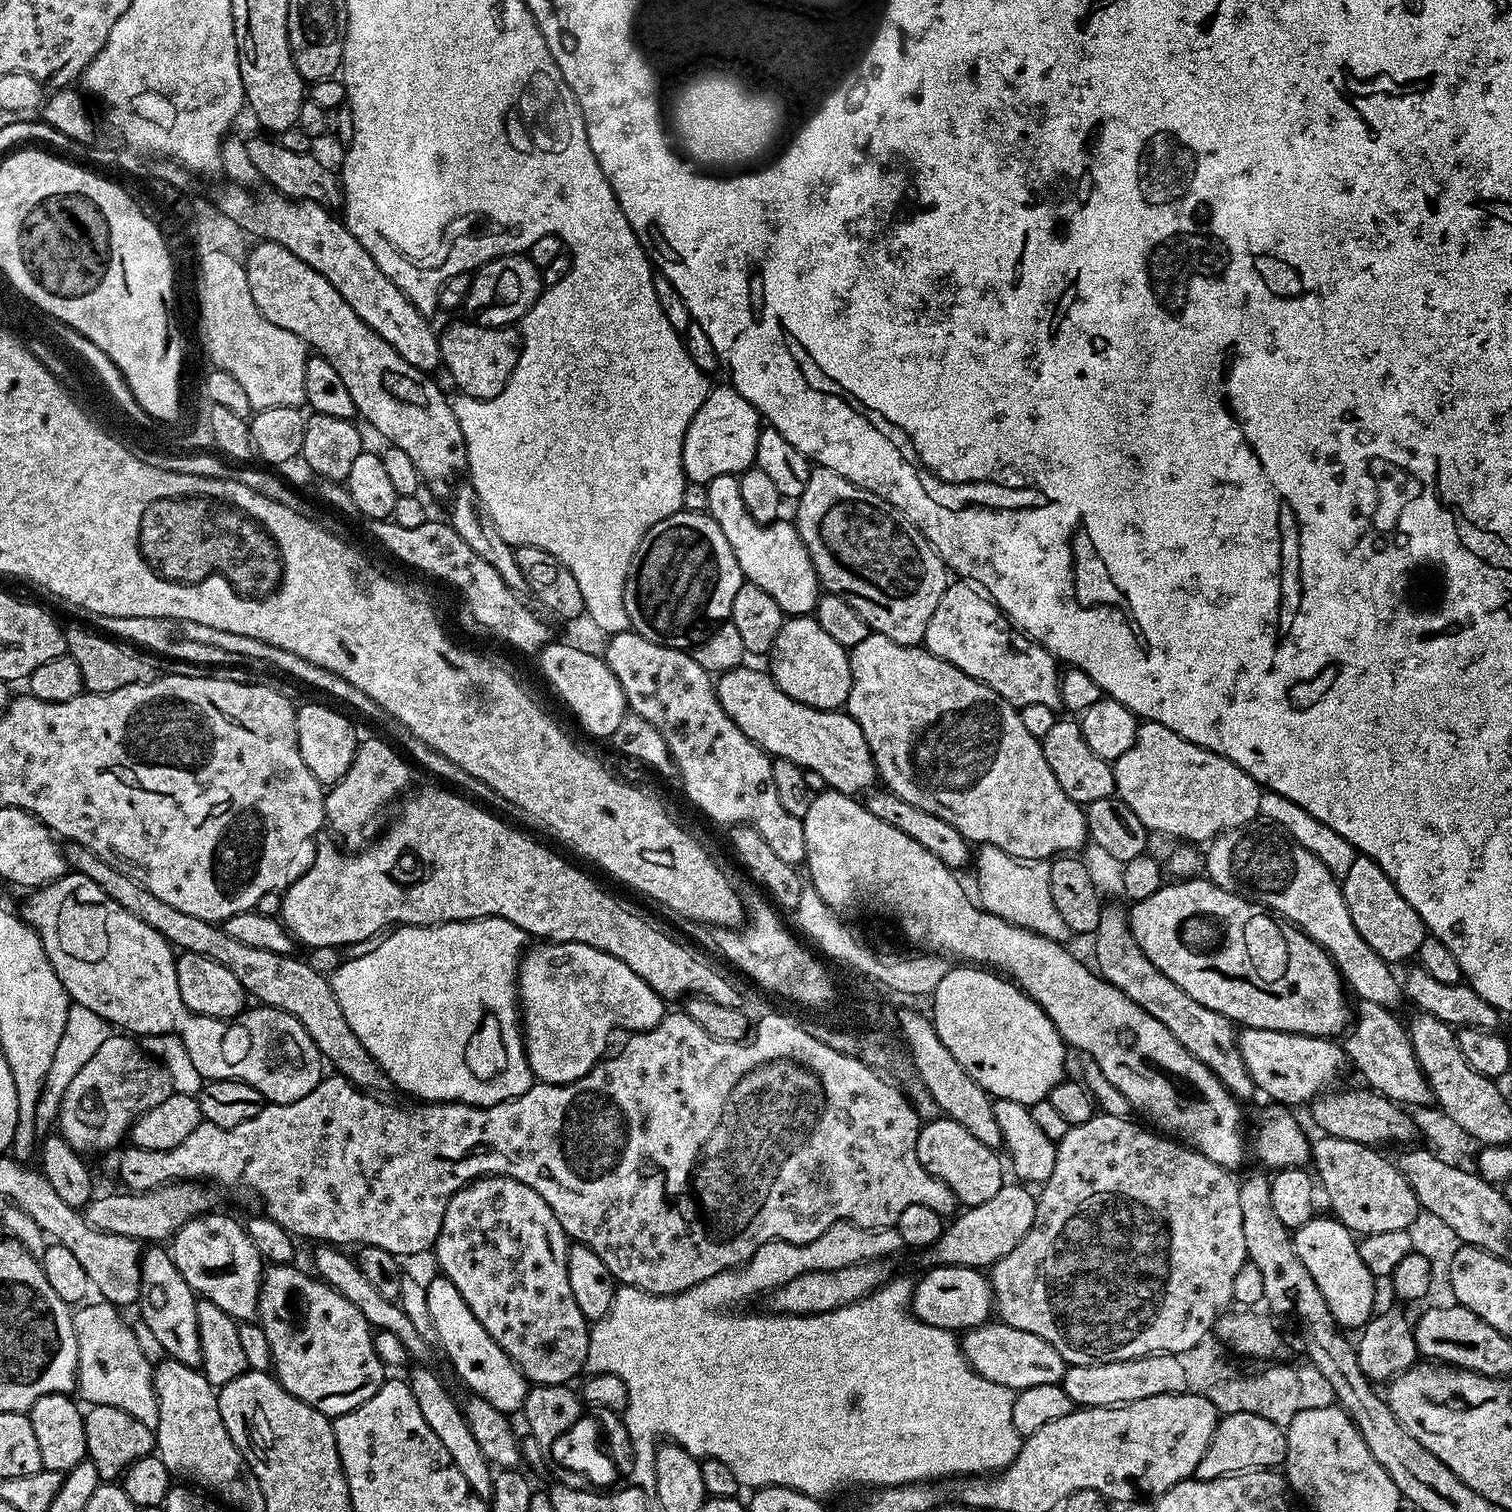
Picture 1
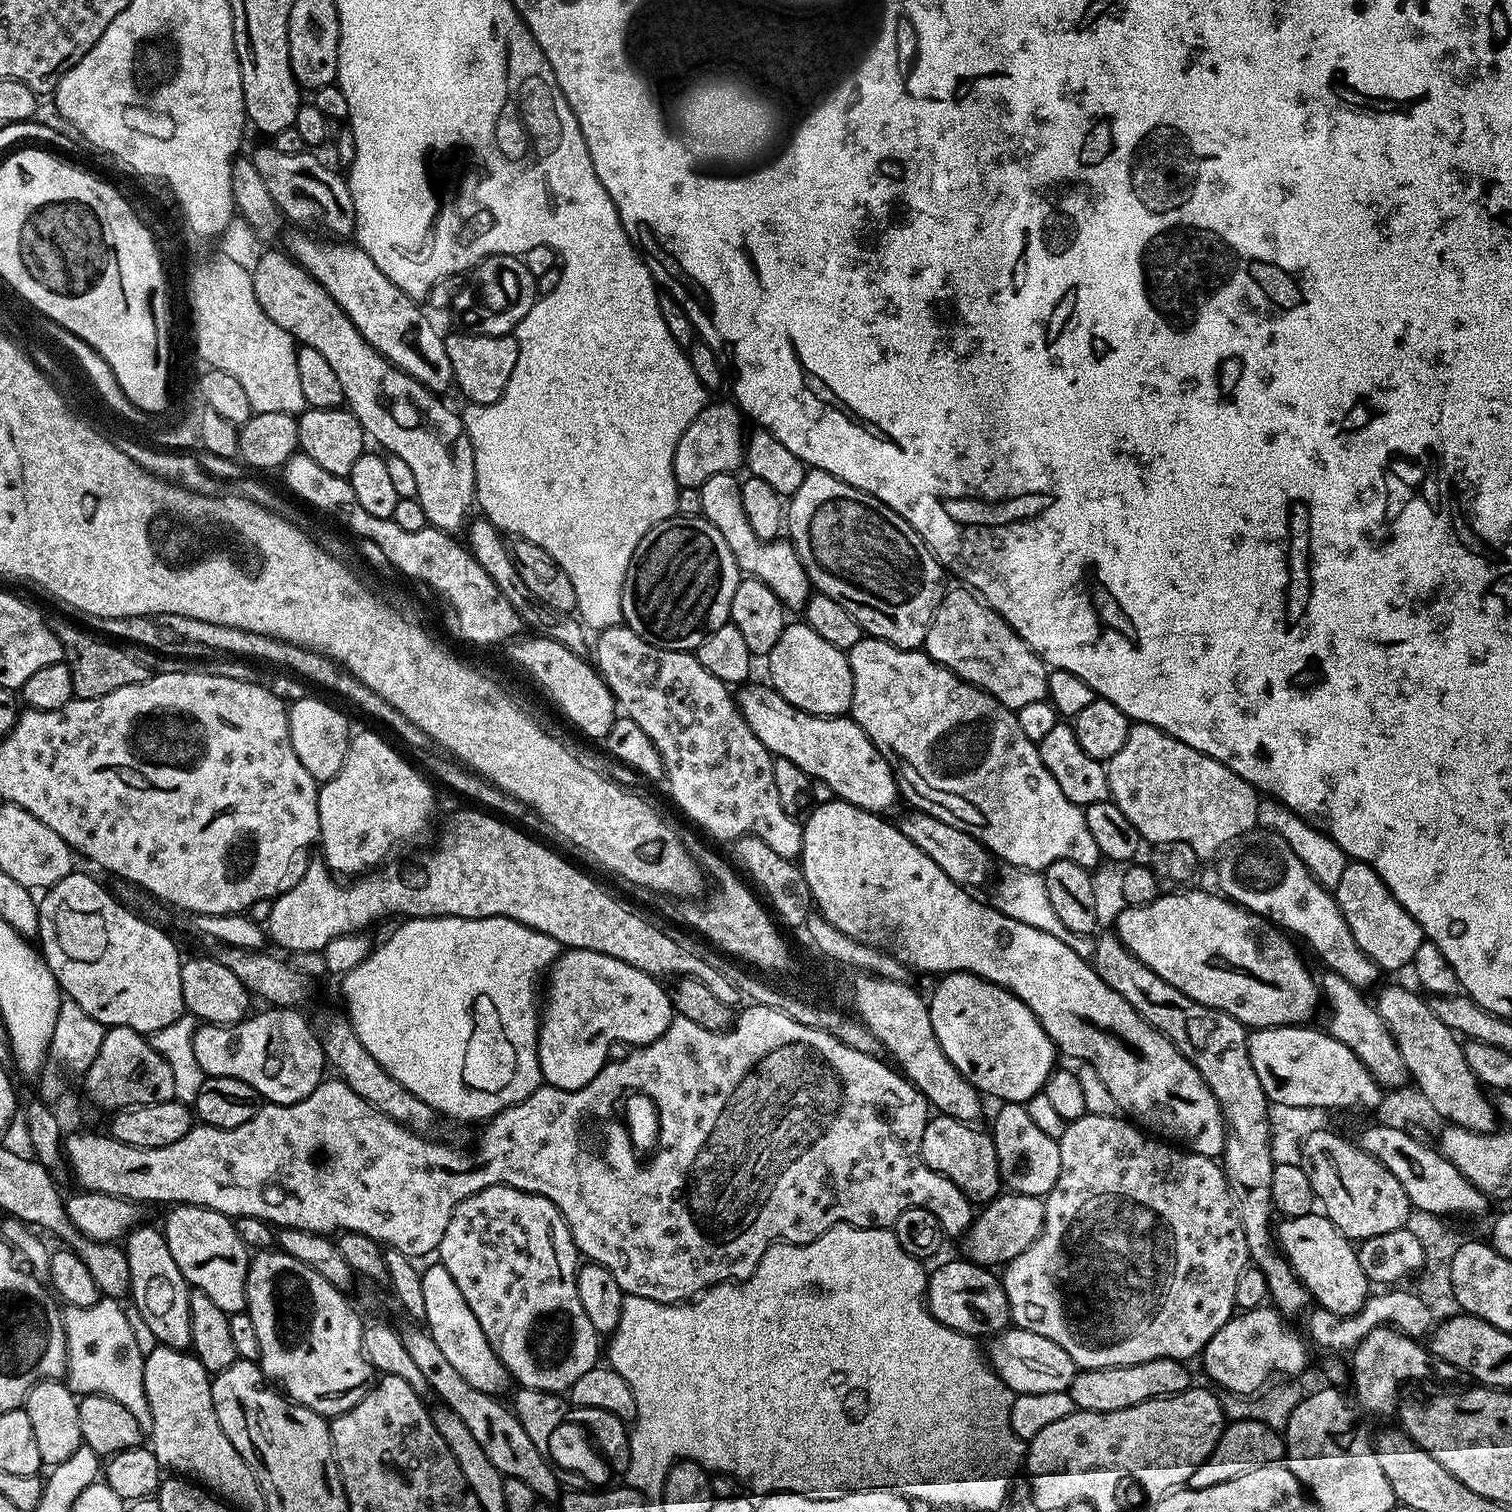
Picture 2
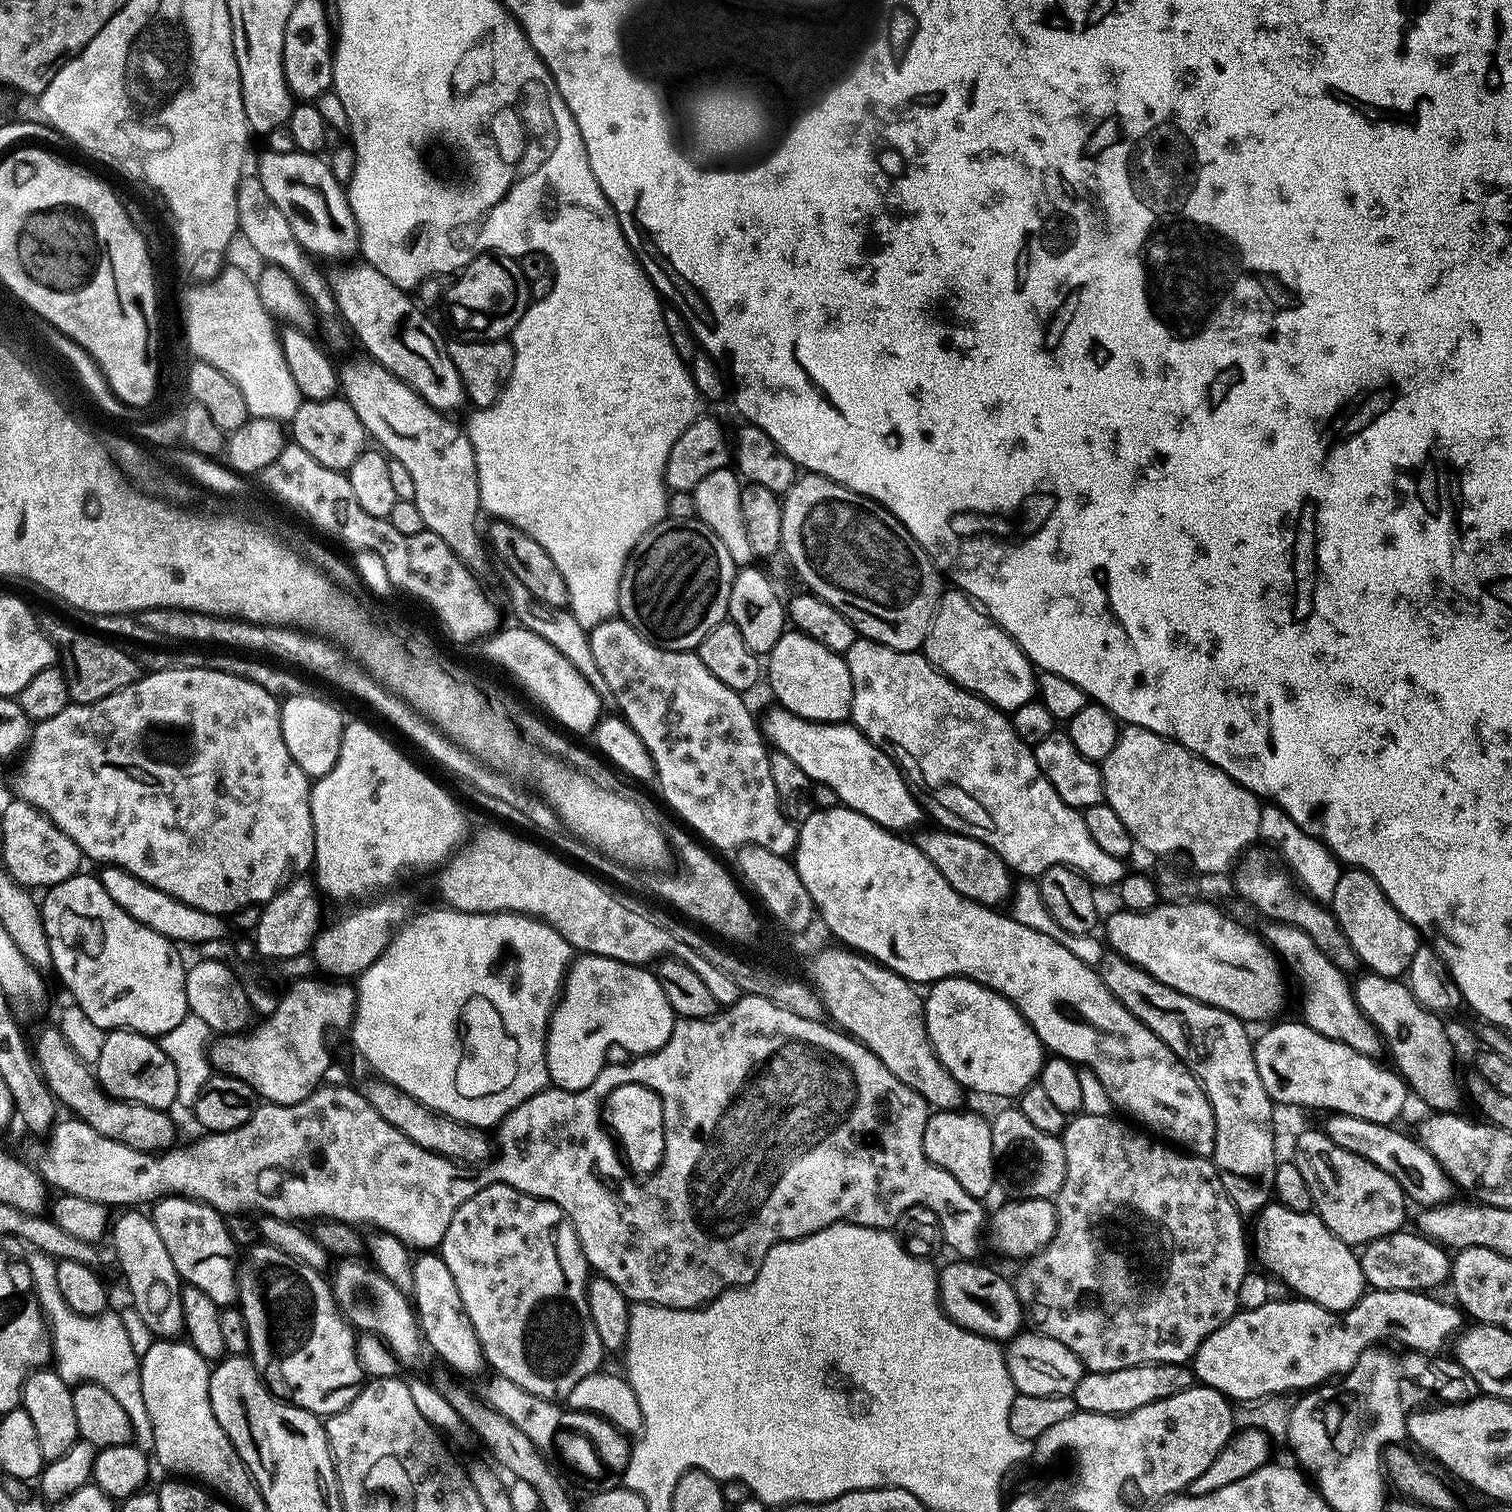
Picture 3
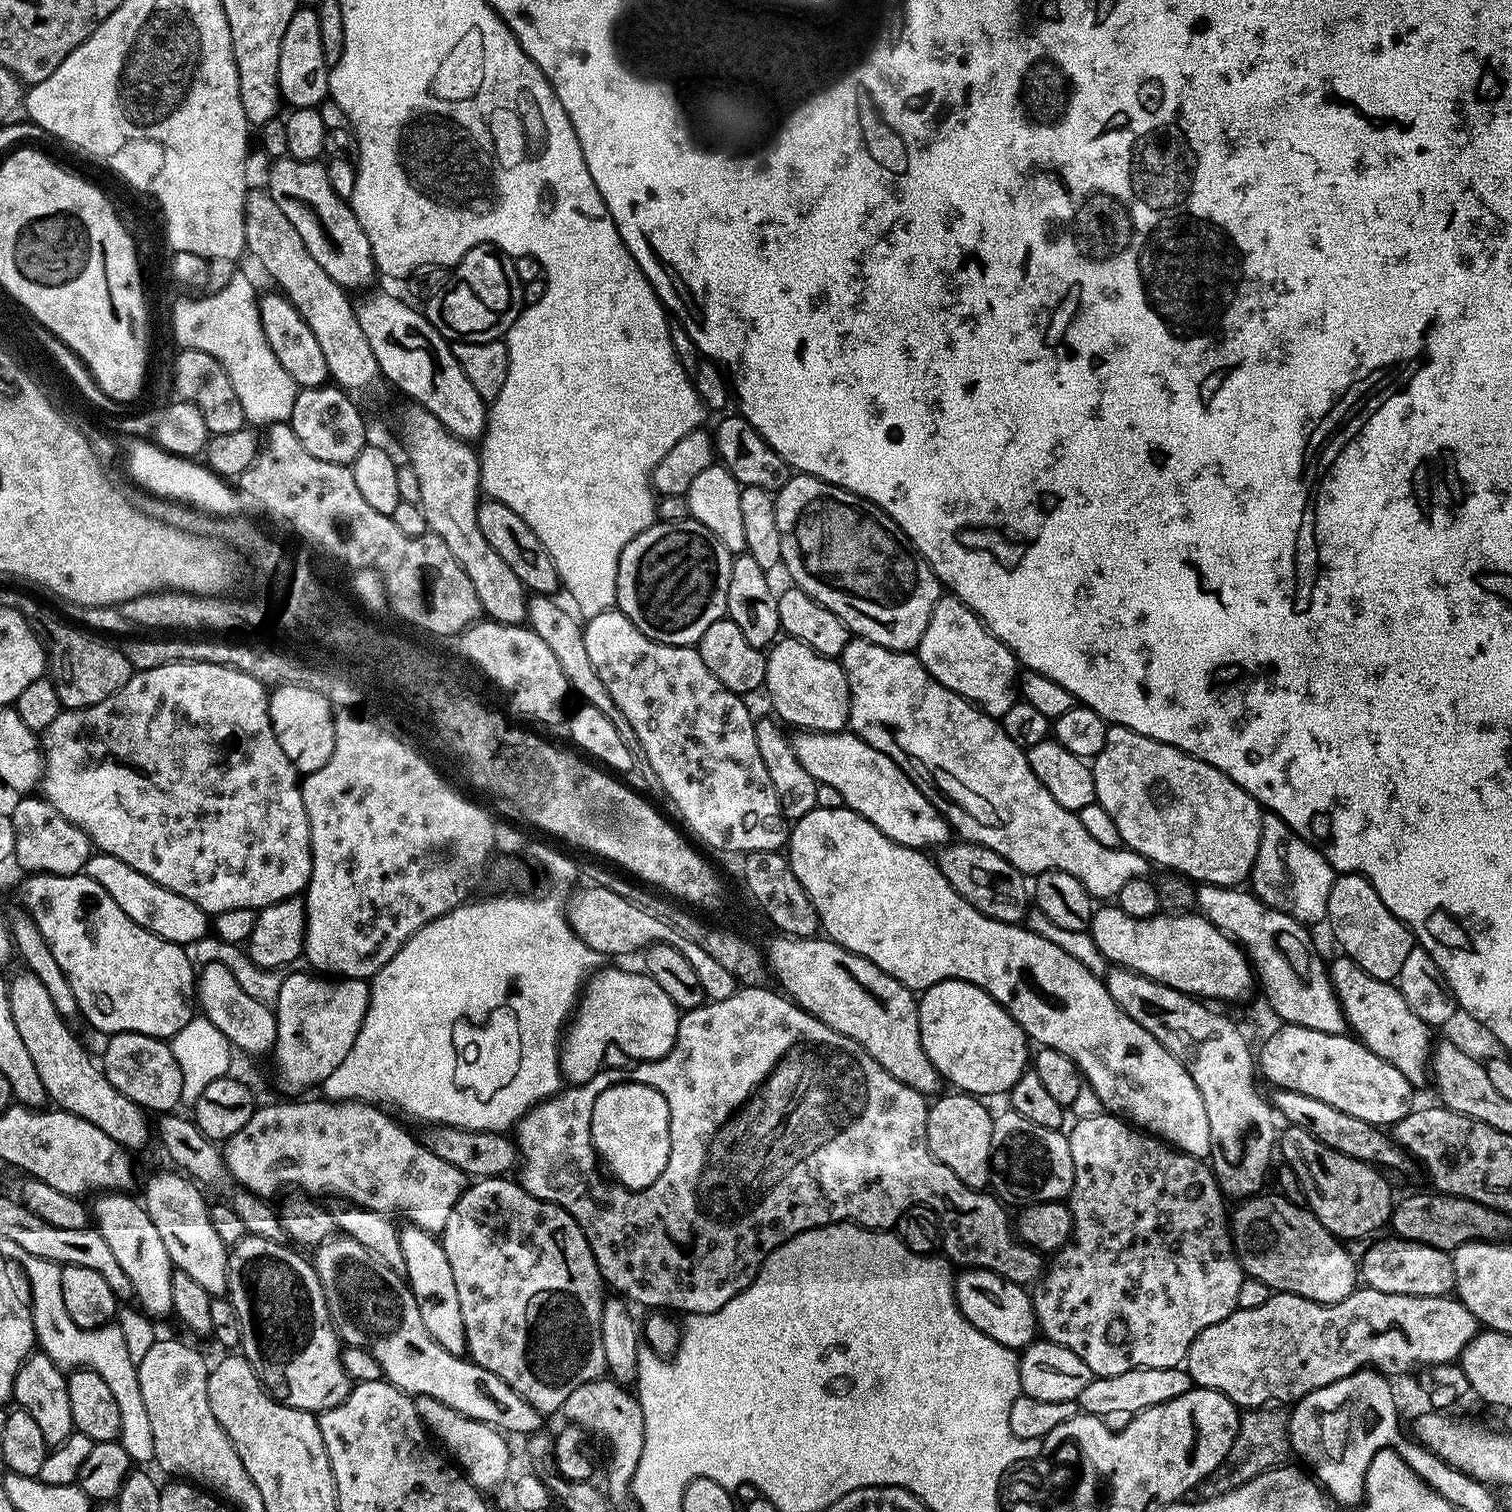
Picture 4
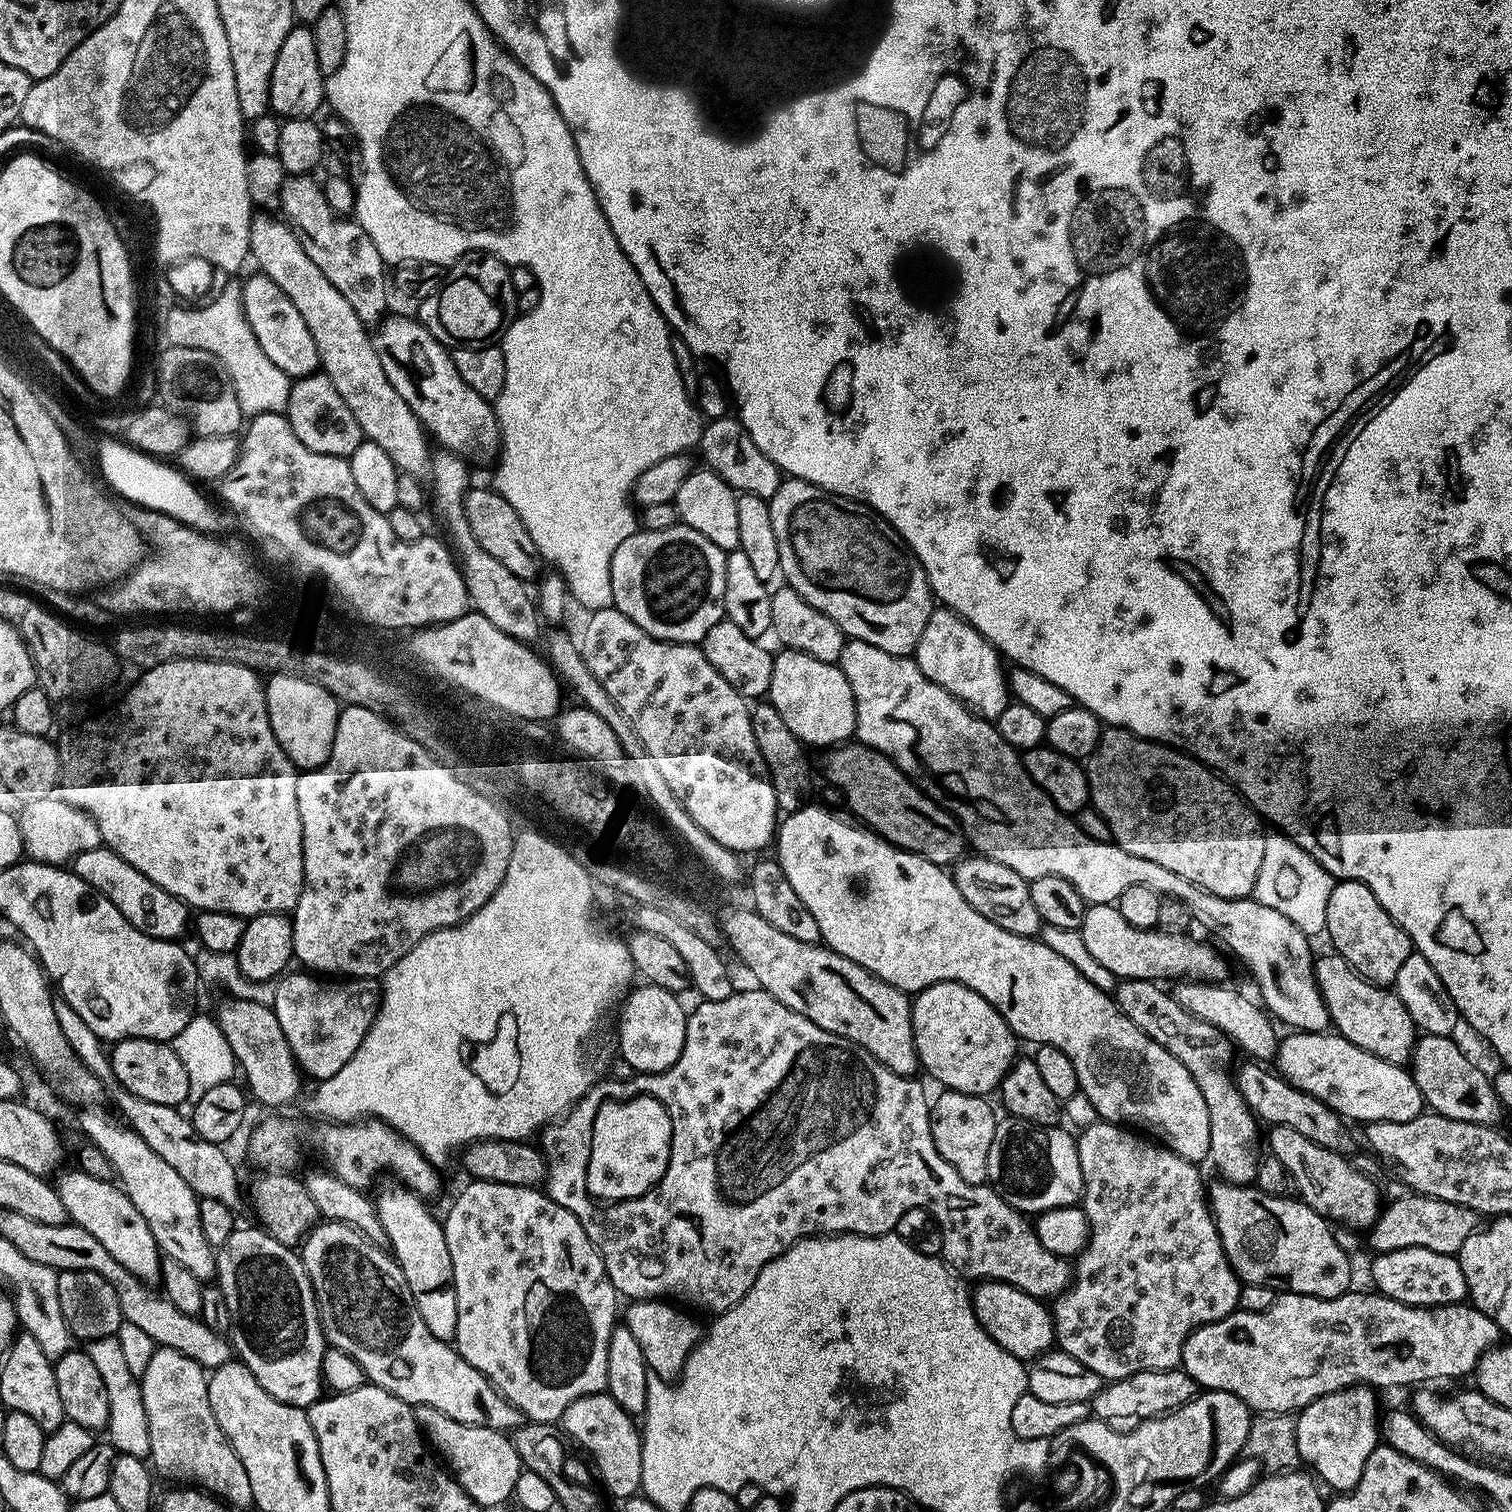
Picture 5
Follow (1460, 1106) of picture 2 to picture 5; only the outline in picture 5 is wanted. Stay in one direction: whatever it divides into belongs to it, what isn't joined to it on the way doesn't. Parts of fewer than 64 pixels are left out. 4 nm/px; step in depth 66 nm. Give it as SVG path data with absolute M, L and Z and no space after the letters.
M1317 955L1314 963L1318 990L1326 1002L1331 1027L1342 1038L1354 1042L1354 1046L1370 1054L1391 1064L1407 1065L1412 1059L1412 1049L1416 1047L1418 1029L1410 1014L1406 1014L1406 1006L1402 1006L1391 987L1371 984L1357 974L1341 956L1327 955Z

